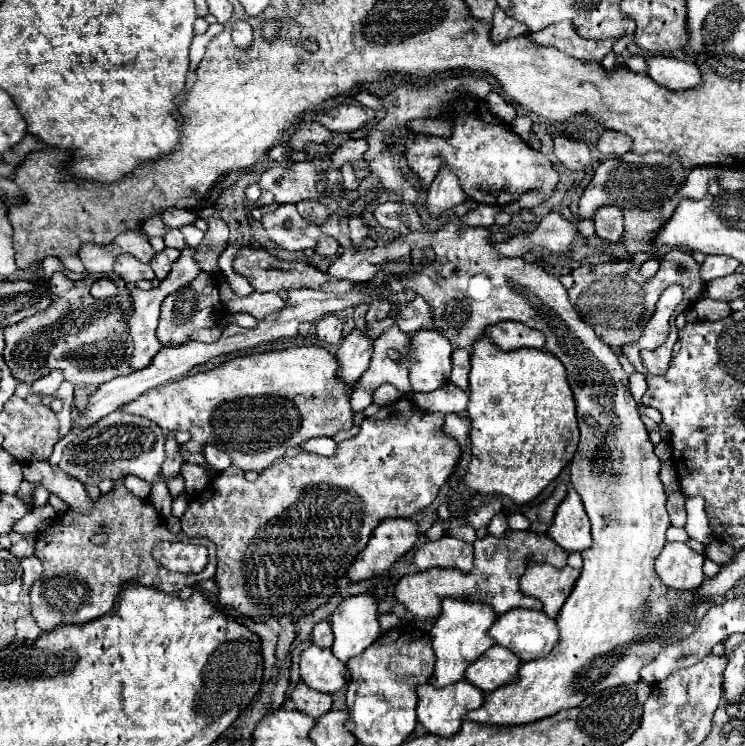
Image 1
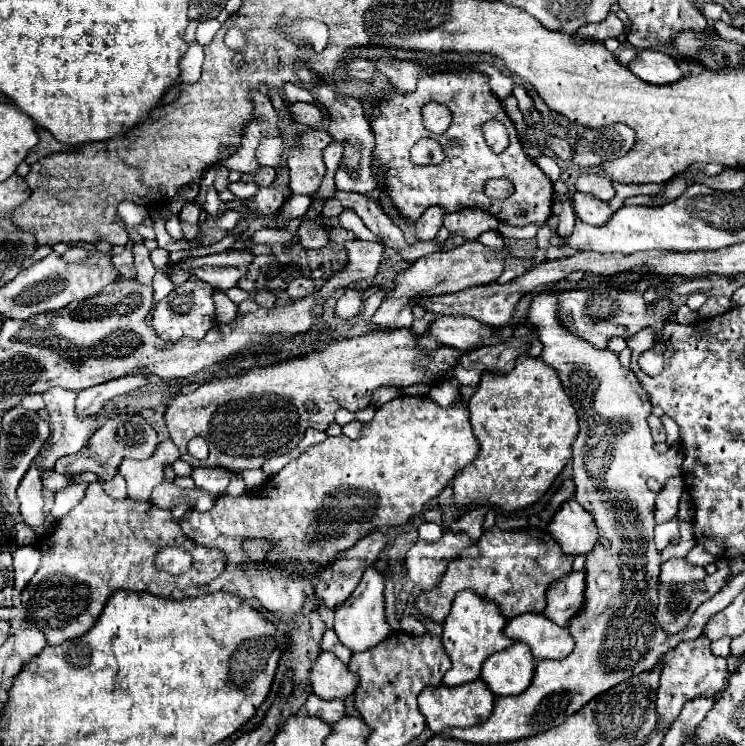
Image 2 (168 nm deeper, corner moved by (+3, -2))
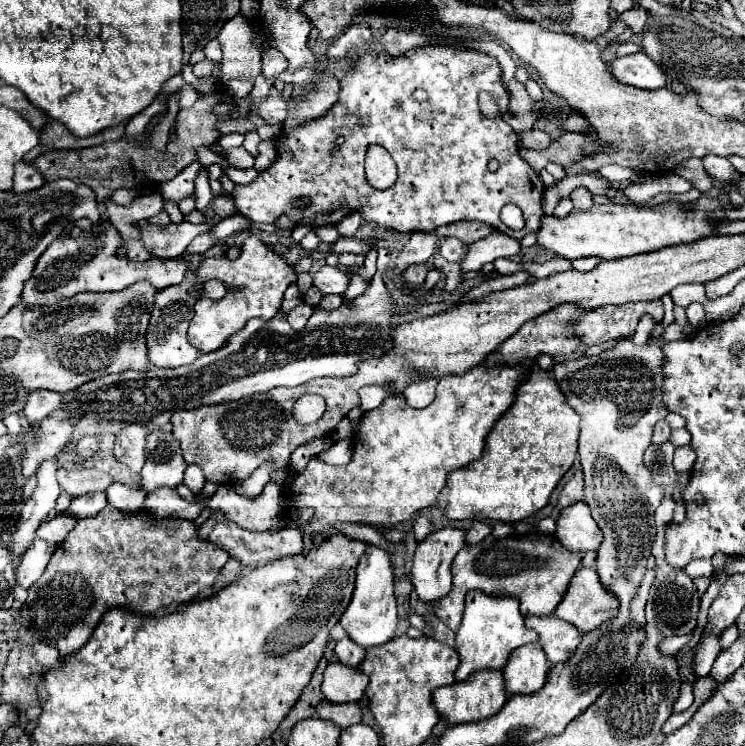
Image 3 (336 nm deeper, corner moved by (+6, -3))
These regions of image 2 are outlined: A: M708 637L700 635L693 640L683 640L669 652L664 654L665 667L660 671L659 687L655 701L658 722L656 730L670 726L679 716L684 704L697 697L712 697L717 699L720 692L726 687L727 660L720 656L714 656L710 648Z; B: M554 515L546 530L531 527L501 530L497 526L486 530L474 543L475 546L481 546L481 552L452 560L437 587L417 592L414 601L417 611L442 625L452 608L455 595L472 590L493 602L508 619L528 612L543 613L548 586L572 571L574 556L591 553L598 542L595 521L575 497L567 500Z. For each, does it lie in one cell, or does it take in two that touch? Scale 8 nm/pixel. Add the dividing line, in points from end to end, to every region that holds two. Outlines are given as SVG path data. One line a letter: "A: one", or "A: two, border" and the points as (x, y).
A: one
B: two, border (545, 530), (563, 551), (573, 556)

